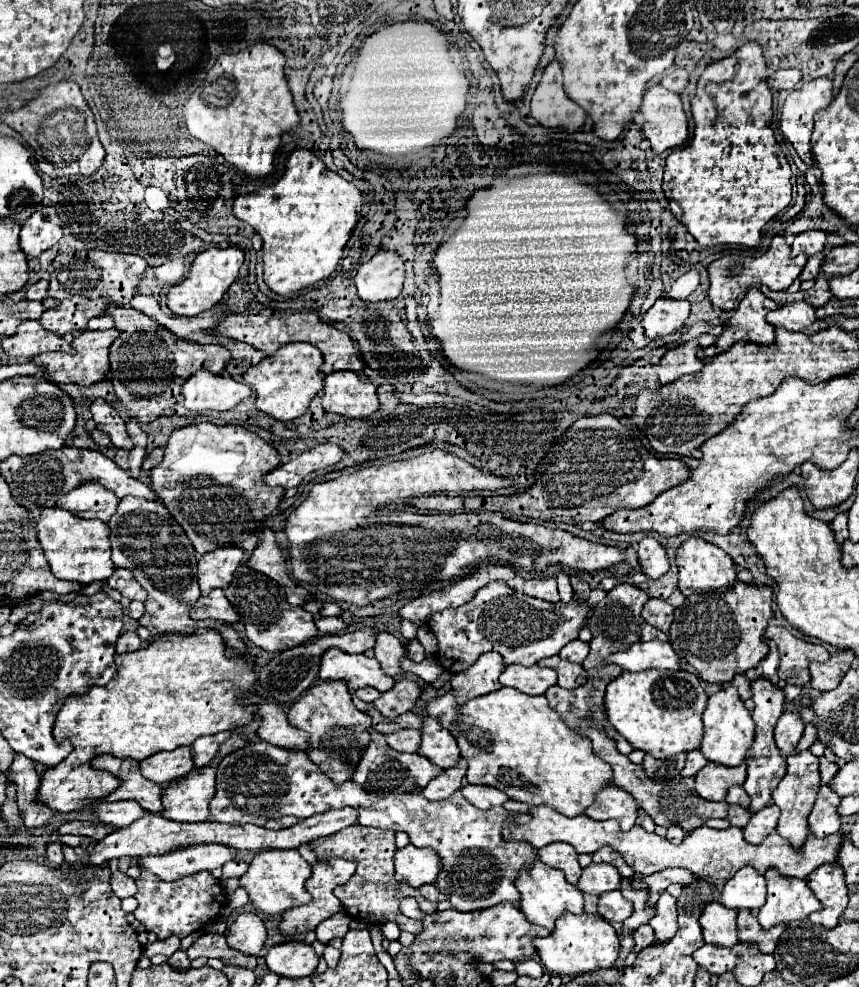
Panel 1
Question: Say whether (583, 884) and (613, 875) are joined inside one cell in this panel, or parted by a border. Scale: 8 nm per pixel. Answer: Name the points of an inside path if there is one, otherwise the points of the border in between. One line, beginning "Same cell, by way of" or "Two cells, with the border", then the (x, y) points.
Same cell, by way of (601, 878), (607, 869)

